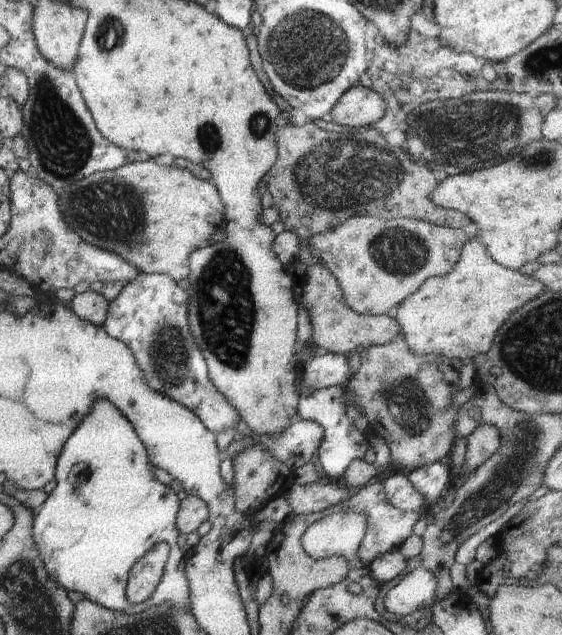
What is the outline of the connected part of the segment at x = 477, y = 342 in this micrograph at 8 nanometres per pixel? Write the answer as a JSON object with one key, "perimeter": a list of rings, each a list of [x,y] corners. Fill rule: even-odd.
{"perimeter":[[[475,236],[462,246],[454,269],[445,276],[425,280],[419,292],[409,294],[409,298],[396,306],[394,319],[399,322],[413,354],[442,354],[450,359],[469,360],[485,354],[503,322],[507,322],[523,304],[539,297],[545,288],[531,275],[512,271],[495,262]]]}

